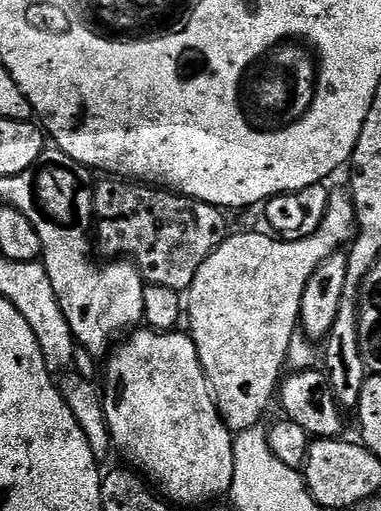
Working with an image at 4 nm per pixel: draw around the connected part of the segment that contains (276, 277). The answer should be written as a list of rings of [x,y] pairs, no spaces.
[[[335,187],[329,192],[323,221],[310,237],[287,241],[269,232],[231,232],[204,259],[196,279],[192,279],[188,336],[194,341],[210,382],[218,414],[231,434],[240,434],[263,420],[284,373],[288,343],[292,343],[292,335],[300,325],[308,279],[331,255],[343,252],[358,232],[356,207],[349,192]]]

